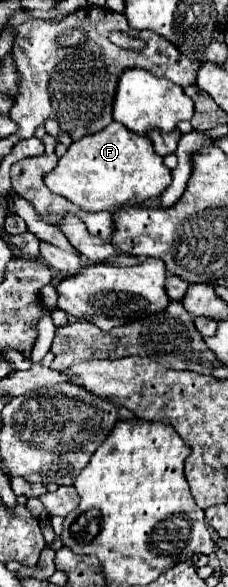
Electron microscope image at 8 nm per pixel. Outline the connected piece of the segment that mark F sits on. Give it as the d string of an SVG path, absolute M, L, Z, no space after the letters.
M113 121L107 129L73 141L43 181L53 193L67 197L85 211L113 211L119 205L141 205L149 197L161 195L171 185L171 171L155 153L149 137L131 133Z

